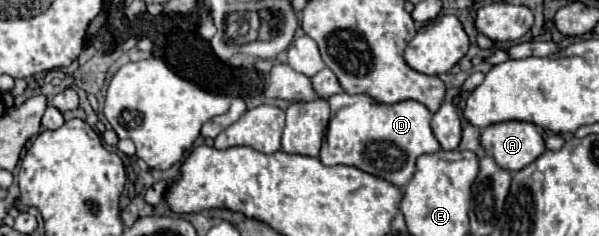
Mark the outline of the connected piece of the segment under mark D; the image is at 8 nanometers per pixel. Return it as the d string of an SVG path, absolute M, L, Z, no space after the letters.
M348 93L332 95L328 101L332 117L319 153L324 165L350 165L402 189L414 175L414 161L424 153L440 149L430 129L432 113L418 101L374 105L368 95Z

